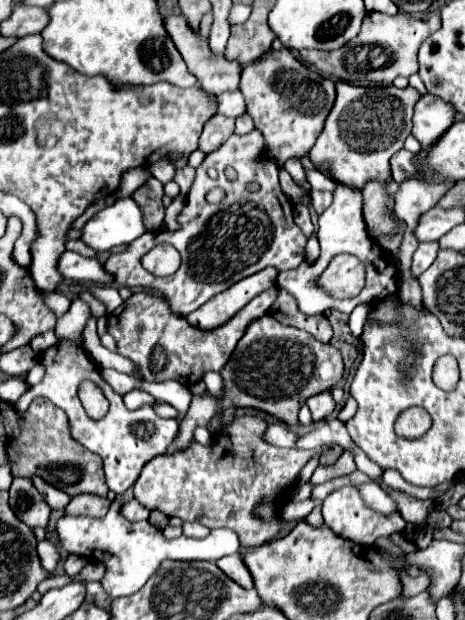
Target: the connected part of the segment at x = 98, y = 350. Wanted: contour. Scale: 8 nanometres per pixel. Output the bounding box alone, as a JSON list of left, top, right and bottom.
[84,315,144,381]

